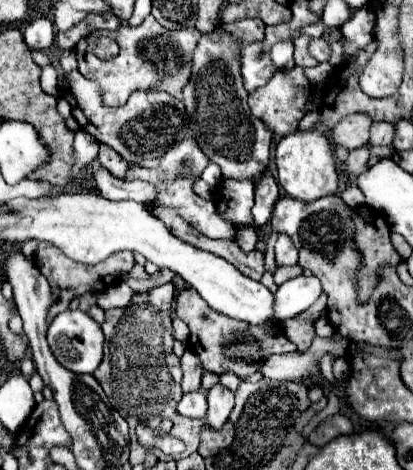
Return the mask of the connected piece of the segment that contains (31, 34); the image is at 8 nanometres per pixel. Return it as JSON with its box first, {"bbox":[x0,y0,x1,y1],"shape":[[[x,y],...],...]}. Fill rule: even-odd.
{"bbox":[24,16,54,50],"shape":[[[46,16],[32,20],[24,30],[24,42],[30,50],[48,50],[54,44],[54,38],[54,24]]]}

